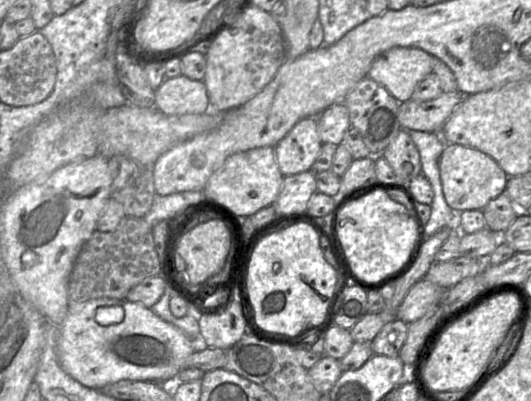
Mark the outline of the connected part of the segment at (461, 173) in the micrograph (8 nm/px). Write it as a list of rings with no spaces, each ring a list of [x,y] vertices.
[[[446,144],[440,159],[440,176],[443,195],[456,213],[483,210],[487,204],[506,191],[509,176],[487,154],[458,144]]]

